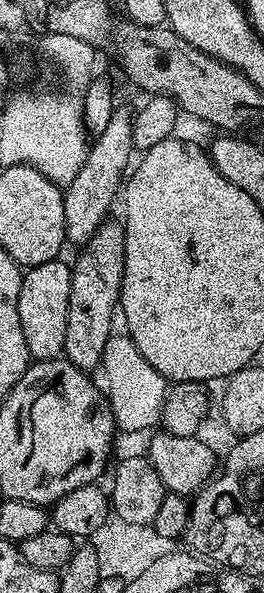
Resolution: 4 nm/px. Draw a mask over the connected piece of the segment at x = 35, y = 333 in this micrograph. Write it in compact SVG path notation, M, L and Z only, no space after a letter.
M59 258L52 262L44 262L44 266L25 269L18 313L20 314L20 330L24 330L24 342L31 361L56 360L64 353L64 338L68 330L68 298L70 297L69 263Z

